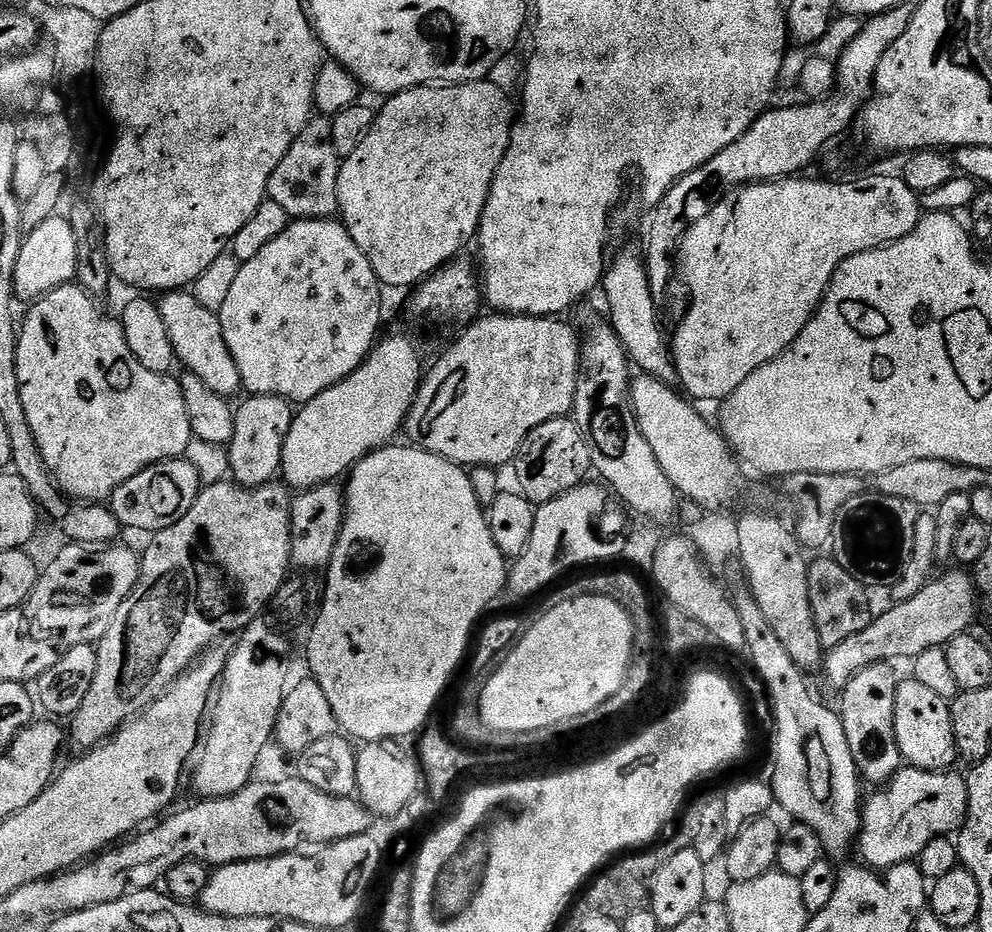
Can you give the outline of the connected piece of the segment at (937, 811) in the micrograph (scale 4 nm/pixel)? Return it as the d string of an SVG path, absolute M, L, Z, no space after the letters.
M904 766L899 772L895 772L883 787L873 791L876 793L869 800L867 797L863 801L859 839L872 840L870 864L873 869L883 870L893 868L895 864L915 861L935 836L948 836L959 829L965 814L968 813L968 781L963 775L955 776L954 773L952 770L927 772L921 768Z

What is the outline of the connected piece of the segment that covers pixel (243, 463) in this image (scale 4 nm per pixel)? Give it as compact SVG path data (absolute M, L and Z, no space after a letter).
M249 395L235 409L234 434L226 445L228 471L235 483L243 488L257 488L273 483L281 475L280 463L286 434L290 434L294 408L291 403L277 396Z

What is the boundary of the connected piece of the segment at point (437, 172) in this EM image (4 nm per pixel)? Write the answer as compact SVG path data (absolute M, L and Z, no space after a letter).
M487 79L473 80L470 84L453 84L451 86L425 86L411 88L405 92L397 92L383 101L384 109L375 113L370 130L362 142L358 142L358 150L354 154L343 157L338 174L338 216L346 226L350 238L358 245L358 250L366 254L370 266L374 266L374 274L380 279L381 285L392 288L415 289L424 283L428 277L439 272L445 264L457 259L467 244L471 245L480 231L482 210L488 201L492 183L496 177L498 166L510 146L512 126L514 123L514 104L508 101L508 96L496 84L488 84Z

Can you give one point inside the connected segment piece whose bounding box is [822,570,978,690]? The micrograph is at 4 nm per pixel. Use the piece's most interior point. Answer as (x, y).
(943, 609)

